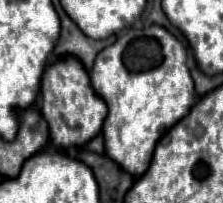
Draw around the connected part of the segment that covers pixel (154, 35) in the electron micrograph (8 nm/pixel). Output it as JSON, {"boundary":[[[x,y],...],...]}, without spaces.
{"boundary":[[[160,25],[148,29],[126,29],[114,45],[102,49],[90,71],[92,89],[108,105],[108,117],[102,127],[106,155],[114,159],[130,175],[144,175],[152,161],[152,151],[166,130],[170,130],[192,107],[196,91],[190,71],[186,67],[186,49]]]}

